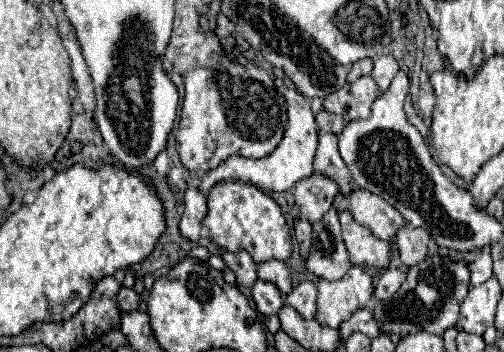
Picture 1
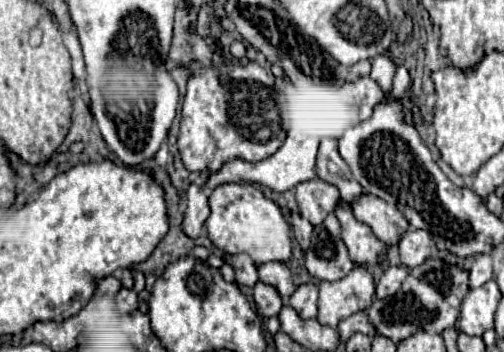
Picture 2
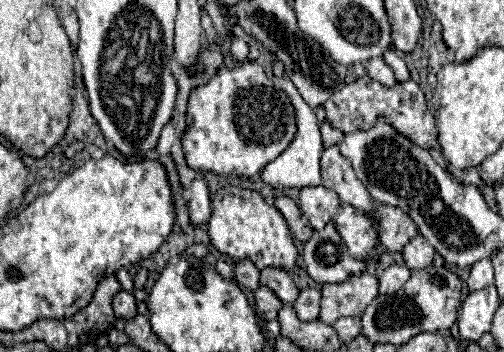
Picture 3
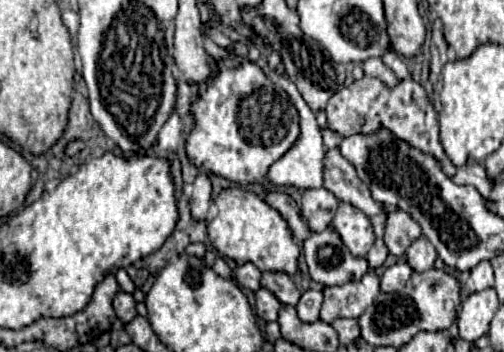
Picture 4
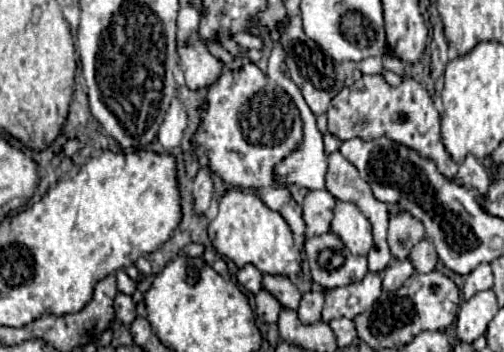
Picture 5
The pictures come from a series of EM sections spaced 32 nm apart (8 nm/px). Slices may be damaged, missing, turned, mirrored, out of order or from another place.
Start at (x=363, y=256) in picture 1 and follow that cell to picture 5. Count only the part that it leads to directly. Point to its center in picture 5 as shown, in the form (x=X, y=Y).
(x=349, y=223)

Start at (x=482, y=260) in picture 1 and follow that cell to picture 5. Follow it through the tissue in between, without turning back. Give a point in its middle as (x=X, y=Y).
(x=481, y=279)

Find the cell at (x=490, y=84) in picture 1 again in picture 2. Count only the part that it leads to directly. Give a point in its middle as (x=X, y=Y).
(x=476, y=111)

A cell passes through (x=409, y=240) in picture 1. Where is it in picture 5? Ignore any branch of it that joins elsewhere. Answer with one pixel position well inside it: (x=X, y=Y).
(x=424, y=257)

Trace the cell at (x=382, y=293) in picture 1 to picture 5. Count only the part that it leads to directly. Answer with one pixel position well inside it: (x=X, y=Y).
(x=394, y=276)

